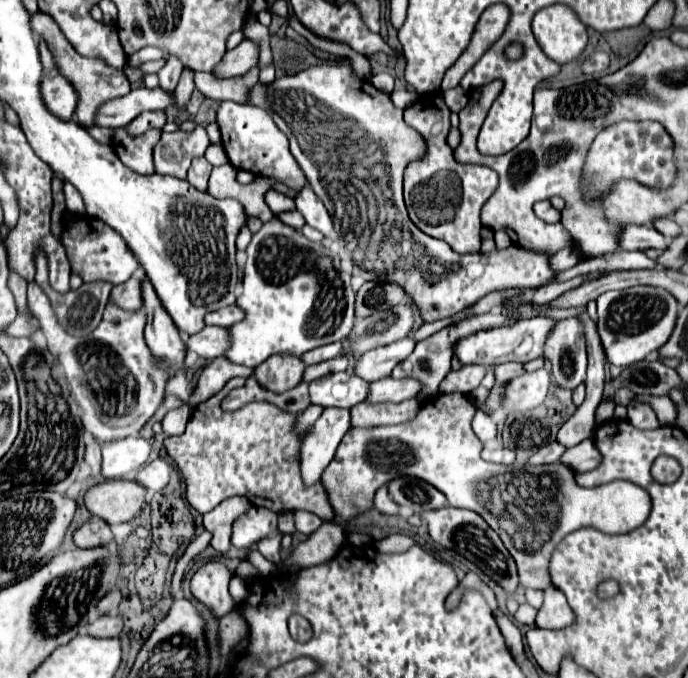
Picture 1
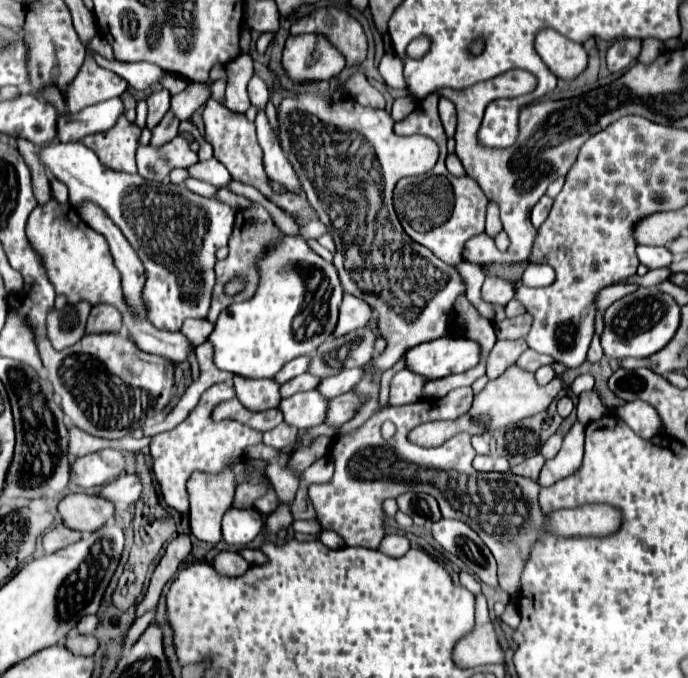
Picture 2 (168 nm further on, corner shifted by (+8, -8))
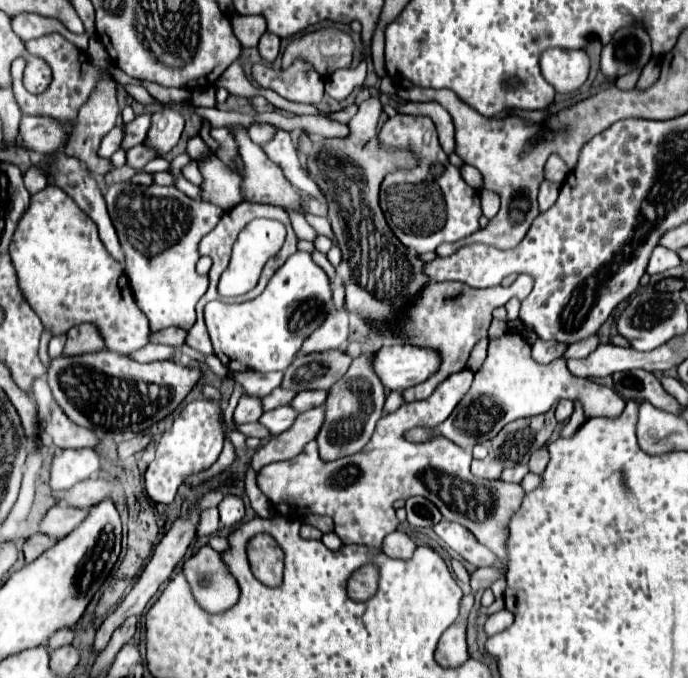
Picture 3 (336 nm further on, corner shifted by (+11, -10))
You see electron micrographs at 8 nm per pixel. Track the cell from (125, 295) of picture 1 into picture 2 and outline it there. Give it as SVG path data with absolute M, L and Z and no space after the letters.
M96 305L90 311L86 335L88 333L118 333L122 329L122 315L112 305Z

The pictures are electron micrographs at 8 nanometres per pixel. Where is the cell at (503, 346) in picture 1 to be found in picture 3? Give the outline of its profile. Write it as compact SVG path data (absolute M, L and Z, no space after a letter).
M391 345L375 355L373 367L385 387L405 391L433 377L441 367L441 355L429 347Z

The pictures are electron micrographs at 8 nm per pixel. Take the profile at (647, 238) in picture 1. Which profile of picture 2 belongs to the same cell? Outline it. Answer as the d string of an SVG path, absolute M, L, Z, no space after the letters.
M638 245L636 247L638 259L642 265L648 269L658 269L658 267L668 267L672 263L672 253L666 247L648 247L648 245Z

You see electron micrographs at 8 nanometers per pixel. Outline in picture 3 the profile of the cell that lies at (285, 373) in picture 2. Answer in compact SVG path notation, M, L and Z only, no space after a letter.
M253 371L241 375L241 373L231 373L231 377L243 385L245 391L249 391L249 395L257 395L257 397L265 397L269 395L269 391L273 391L275 387L281 385L283 381L283 371L275 371L269 375L253 375Z

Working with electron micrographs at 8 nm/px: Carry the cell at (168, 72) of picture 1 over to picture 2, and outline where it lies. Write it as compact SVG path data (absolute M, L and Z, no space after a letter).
M160 89L160 91L154 91L148 99L148 119L146 119L146 127L148 129L154 129L158 125L158 121L162 121L164 113L168 111L170 107L170 93L166 89Z

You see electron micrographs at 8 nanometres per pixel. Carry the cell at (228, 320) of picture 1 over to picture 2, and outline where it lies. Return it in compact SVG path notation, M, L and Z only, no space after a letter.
M188 319L188 321L184 321L180 331L188 337L188 341L192 341L192 345L200 345L208 339L212 329L214 329L214 325L208 323L206 319Z

